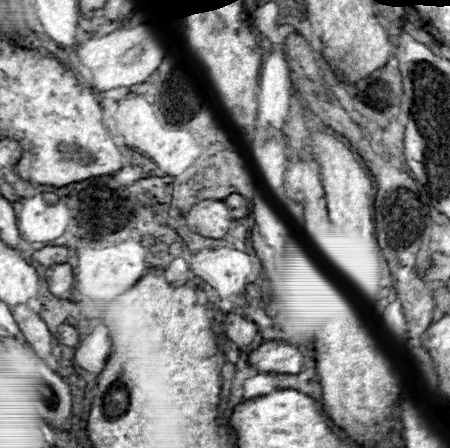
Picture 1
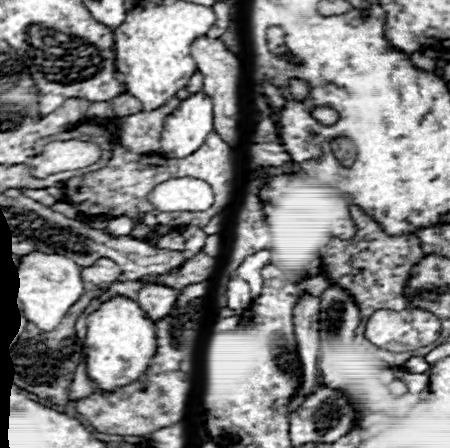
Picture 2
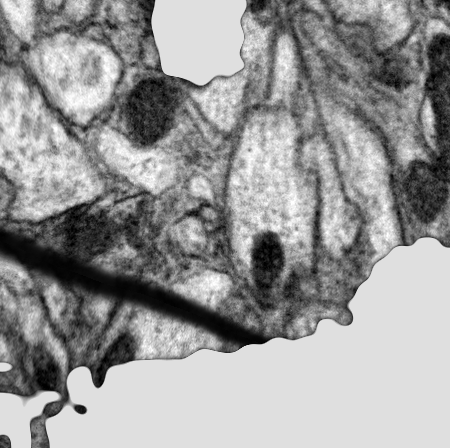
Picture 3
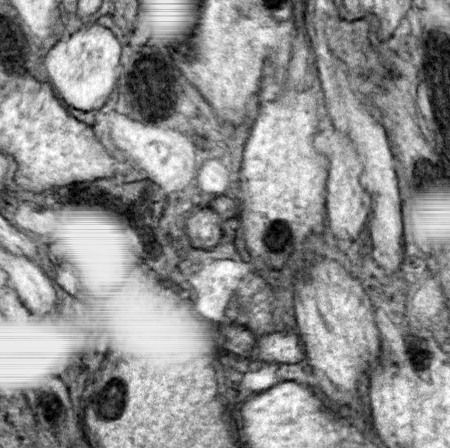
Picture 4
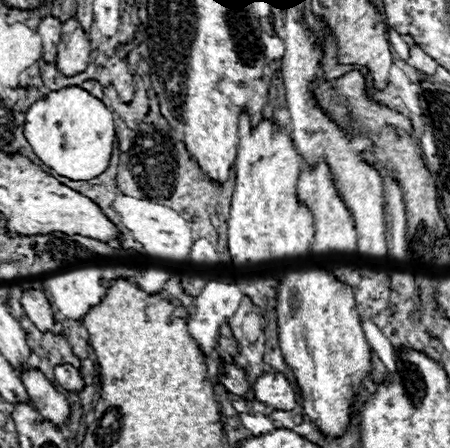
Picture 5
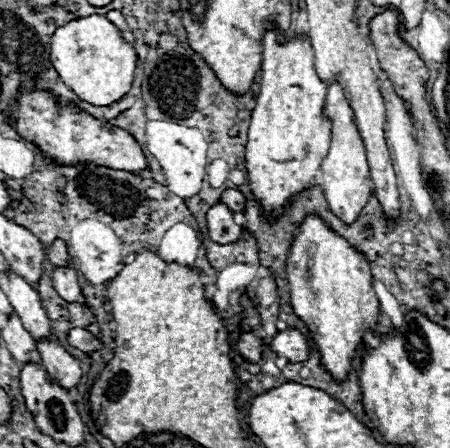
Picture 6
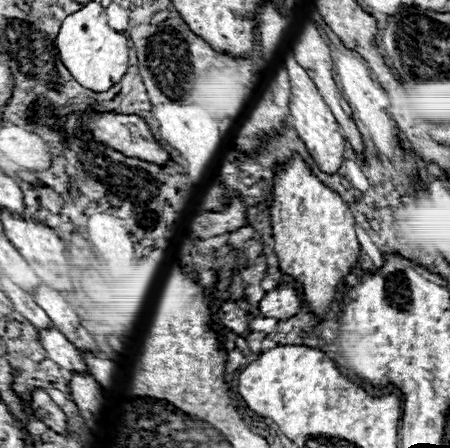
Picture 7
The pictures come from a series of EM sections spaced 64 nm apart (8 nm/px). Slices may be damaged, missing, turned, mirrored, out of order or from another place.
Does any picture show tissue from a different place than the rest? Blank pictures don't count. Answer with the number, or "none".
2

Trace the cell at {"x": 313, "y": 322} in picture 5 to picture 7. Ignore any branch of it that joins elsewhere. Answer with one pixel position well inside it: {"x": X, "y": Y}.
{"x": 317, "y": 229}

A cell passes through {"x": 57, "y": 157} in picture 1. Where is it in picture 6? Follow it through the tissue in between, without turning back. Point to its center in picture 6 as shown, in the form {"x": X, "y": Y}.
{"x": 63, "y": 133}

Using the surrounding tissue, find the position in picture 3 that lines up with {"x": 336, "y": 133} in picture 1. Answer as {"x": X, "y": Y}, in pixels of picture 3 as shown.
{"x": 349, "y": 110}

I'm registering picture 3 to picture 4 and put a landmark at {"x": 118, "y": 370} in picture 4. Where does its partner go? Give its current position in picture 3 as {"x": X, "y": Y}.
{"x": 133, "y": 322}

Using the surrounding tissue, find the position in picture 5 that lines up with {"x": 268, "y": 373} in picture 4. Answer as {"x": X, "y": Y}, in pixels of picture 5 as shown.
{"x": 258, "y": 417}

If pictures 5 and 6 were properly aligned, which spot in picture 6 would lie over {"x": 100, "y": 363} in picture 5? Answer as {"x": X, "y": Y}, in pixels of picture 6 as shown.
{"x": 110, "y": 328}

